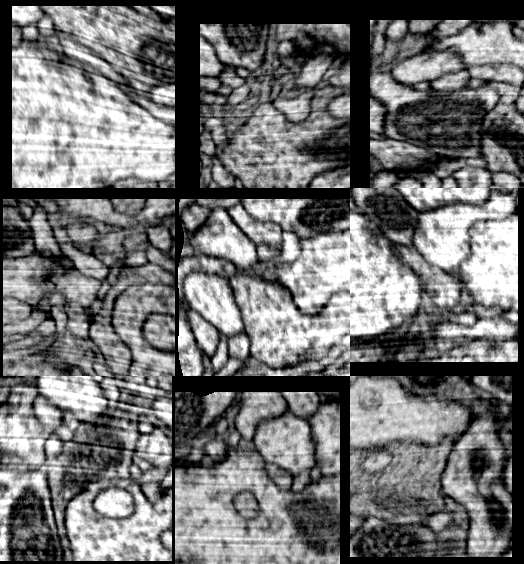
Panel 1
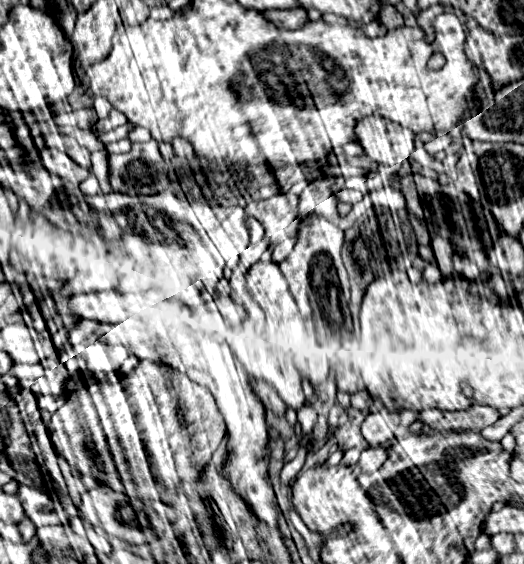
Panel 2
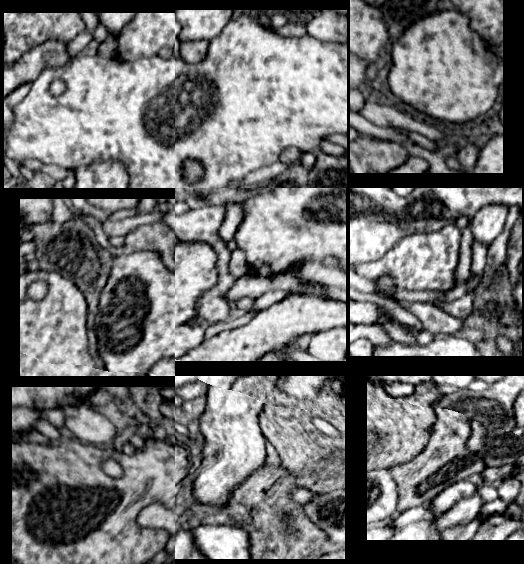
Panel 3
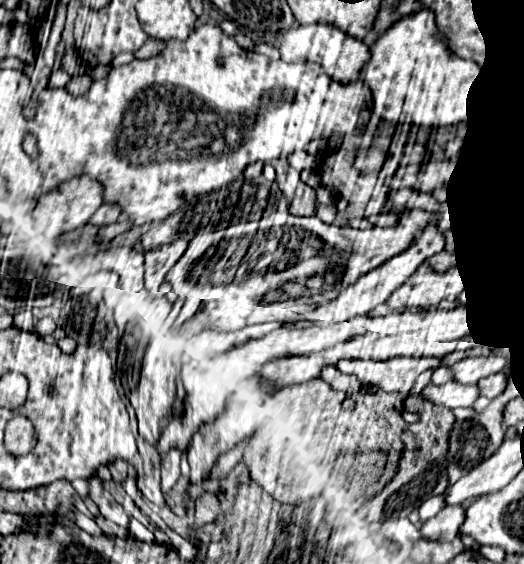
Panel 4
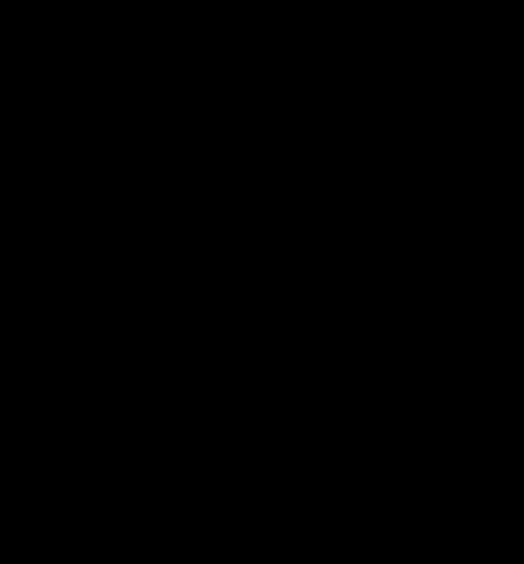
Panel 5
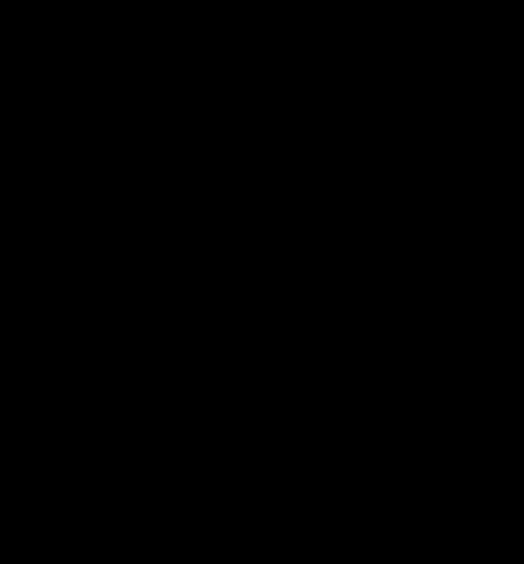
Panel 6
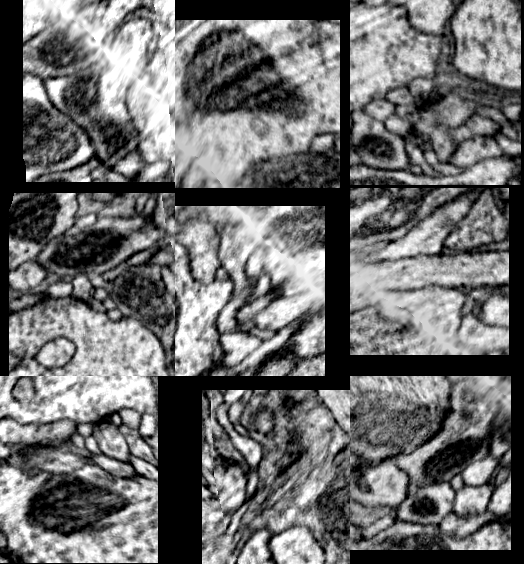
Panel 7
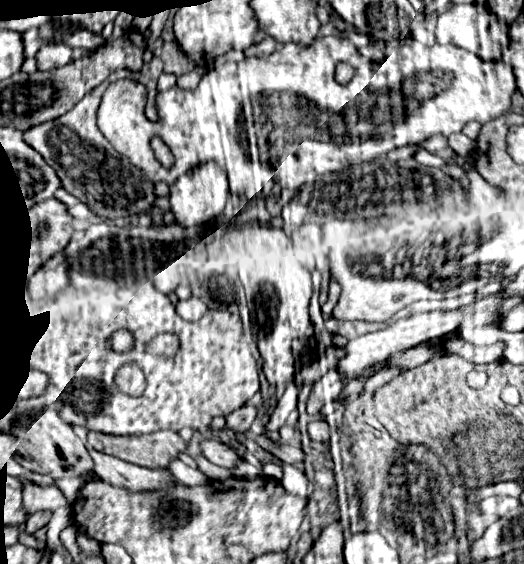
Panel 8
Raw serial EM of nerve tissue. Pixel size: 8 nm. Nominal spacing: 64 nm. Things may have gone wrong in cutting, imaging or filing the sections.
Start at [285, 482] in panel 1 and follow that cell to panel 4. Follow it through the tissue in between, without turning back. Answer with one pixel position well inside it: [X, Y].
[152, 47]

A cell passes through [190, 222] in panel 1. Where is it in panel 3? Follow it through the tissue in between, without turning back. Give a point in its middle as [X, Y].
[468, 155]

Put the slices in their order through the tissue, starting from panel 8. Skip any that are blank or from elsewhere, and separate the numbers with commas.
8, 4, 7, 2, 3, 1

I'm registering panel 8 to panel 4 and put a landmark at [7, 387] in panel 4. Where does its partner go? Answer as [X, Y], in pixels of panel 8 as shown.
[117, 337]

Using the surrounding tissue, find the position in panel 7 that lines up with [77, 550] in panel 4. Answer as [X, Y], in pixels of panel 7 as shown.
[69, 485]

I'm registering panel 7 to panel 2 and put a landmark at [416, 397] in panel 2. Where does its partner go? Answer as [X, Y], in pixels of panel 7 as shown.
[70, 403]

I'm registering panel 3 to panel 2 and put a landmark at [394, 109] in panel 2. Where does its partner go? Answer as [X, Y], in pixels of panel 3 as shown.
[100, 146]

